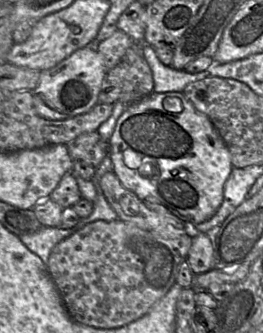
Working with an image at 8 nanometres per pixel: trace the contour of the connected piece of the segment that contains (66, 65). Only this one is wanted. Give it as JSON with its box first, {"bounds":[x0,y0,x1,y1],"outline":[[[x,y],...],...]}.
{"bounds":[32,48,107,120],"outline":[[[81,48],[53,68],[41,71],[38,86],[32,91],[37,113],[49,120],[64,120],[88,112],[98,103],[98,95],[107,74],[97,49]]]}

